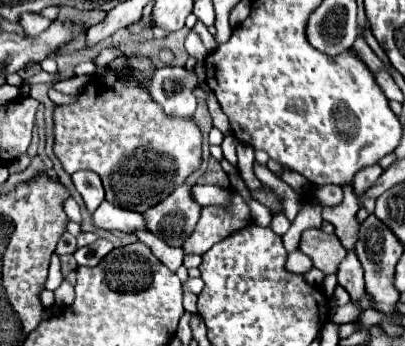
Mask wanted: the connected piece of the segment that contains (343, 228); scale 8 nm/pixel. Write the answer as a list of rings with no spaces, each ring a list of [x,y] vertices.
[[[351,184],[343,186],[343,202],[337,206],[324,206],[322,208],[322,218],[331,222],[335,226],[335,234],[339,236],[341,244],[351,250],[357,242],[357,230],[359,224],[355,220],[355,212],[359,210],[357,200],[355,200],[355,192],[351,188]]]

